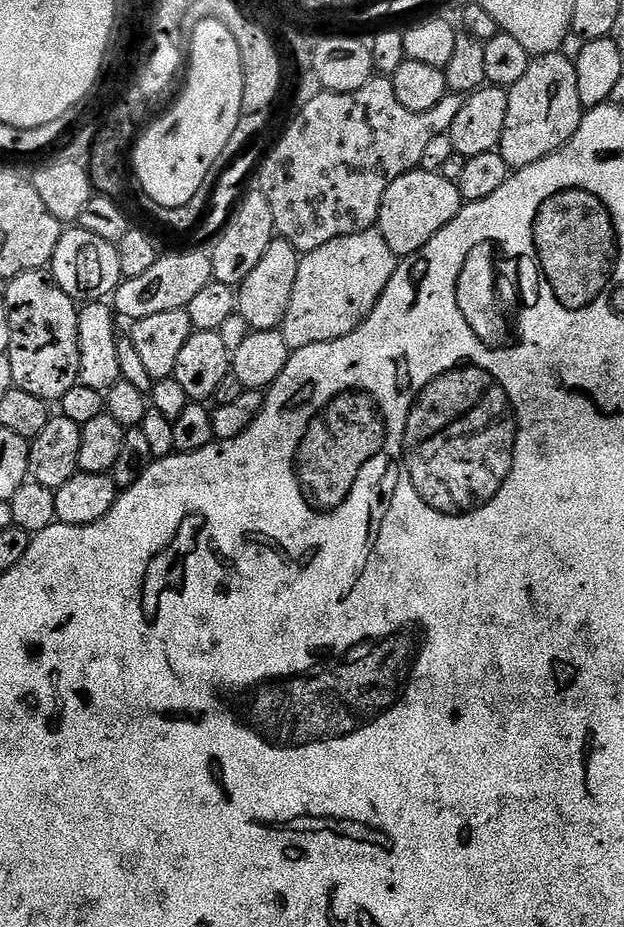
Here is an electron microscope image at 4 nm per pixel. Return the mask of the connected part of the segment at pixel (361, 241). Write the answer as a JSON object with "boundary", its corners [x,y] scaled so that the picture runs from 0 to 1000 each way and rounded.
{"boundary":[[[606,248],[542,257],[510,265],[510,270],[482,275],[471,317],[465,317],[465,334],[452,351],[463,376],[535,369],[574,354],[599,334],[619,304],[631,296],[638,278],[619,265],[619,257]]]}

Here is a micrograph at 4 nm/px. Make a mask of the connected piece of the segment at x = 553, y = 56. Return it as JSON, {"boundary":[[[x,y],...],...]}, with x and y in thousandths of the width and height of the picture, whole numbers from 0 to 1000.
{"boundary":[[[883,56],[873,60],[854,64],[843,76],[843,84],[813,96],[814,113],[811,114],[811,140],[804,140],[801,159],[798,161],[804,170],[811,170],[816,182],[841,181],[888,166],[926,140],[938,123],[938,115],[926,106],[926,80],[921,68],[899,60],[896,56]]]}

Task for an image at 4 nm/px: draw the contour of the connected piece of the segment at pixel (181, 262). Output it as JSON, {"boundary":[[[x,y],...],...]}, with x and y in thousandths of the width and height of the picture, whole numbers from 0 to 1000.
{"boundary":[[[332,271],[327,272],[276,272],[271,276],[258,275],[234,291],[234,296],[221,296],[221,300],[207,302],[194,301],[192,306],[183,316],[183,337],[188,342],[200,341],[205,347],[216,347],[228,343],[240,343],[247,339],[261,339],[266,334],[300,333],[301,327],[324,313],[324,309],[341,305],[340,300],[340,277]]]}

